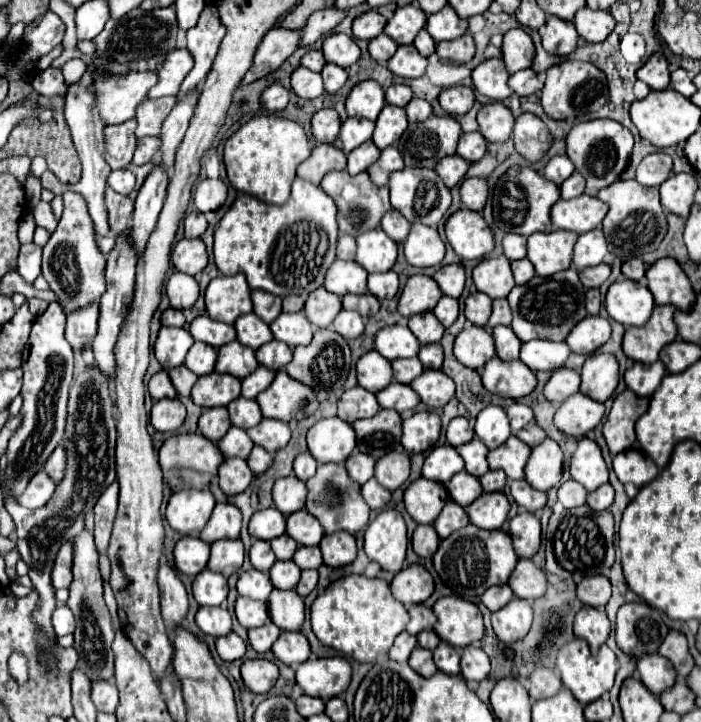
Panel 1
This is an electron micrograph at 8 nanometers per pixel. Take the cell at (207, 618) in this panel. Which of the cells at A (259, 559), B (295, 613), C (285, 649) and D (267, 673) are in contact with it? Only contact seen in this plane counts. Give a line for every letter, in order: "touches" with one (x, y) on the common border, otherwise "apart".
A: apart
B: apart
C: apart
D: apart

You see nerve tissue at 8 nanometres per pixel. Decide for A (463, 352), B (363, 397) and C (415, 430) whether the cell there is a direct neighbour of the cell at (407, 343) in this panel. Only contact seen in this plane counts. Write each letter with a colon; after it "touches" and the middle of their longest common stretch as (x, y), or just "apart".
A: apart
B: apart
C: apart

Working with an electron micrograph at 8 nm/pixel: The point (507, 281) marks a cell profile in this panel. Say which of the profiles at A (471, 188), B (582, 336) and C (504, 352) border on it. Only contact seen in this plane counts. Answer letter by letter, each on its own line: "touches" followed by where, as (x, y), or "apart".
A: apart
B: apart
C: apart

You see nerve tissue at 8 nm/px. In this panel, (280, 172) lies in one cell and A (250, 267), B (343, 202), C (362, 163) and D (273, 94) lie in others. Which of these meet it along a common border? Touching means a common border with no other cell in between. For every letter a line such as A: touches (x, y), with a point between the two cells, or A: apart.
A: touches (268, 202)
B: apart
C: apart
D: touches (270, 112)

